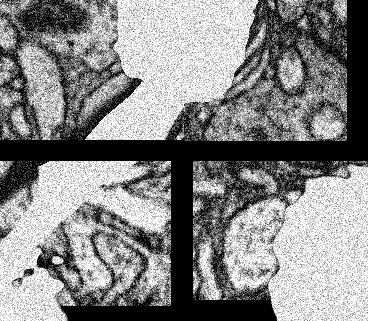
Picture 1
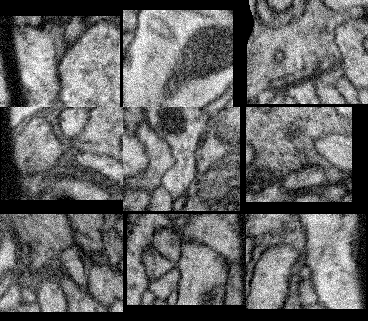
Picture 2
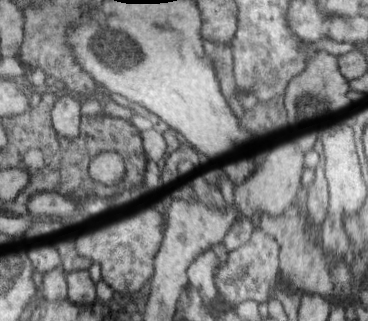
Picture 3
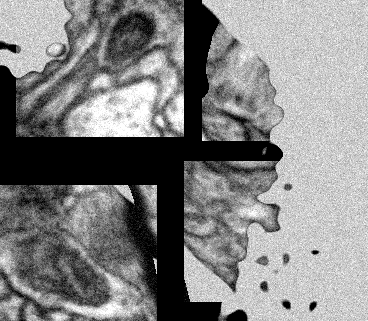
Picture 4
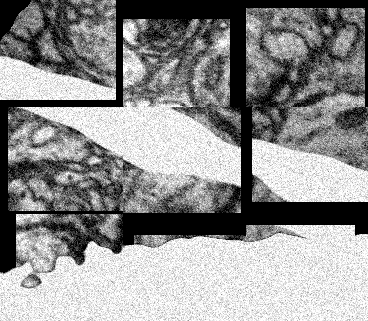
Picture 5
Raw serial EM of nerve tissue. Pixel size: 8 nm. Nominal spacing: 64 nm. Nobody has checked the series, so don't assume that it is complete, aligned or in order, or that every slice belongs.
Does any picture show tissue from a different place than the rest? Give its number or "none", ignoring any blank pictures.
none

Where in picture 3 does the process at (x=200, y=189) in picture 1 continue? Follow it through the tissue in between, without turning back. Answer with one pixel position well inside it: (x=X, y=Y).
(x=204, y=193)

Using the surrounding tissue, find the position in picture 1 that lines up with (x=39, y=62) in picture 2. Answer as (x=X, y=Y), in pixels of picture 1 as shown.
(x=207, y=226)

